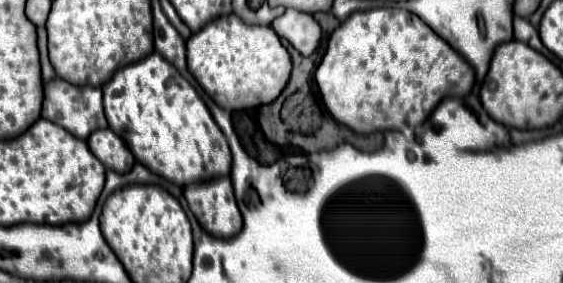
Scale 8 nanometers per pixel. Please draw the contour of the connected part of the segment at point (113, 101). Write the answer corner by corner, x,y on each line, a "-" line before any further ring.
152,53
142,61
136,61
132,65
126,65
126,69
116,71
114,77
102,87
102,93
110,129
114,129
114,133
118,133
122,141
126,141
136,161
146,165
152,173
164,177
166,181
172,181
178,187
194,185
198,181
210,181
210,177
230,175
232,153
224,133
218,129
208,107
198,97
196,89
162,55

